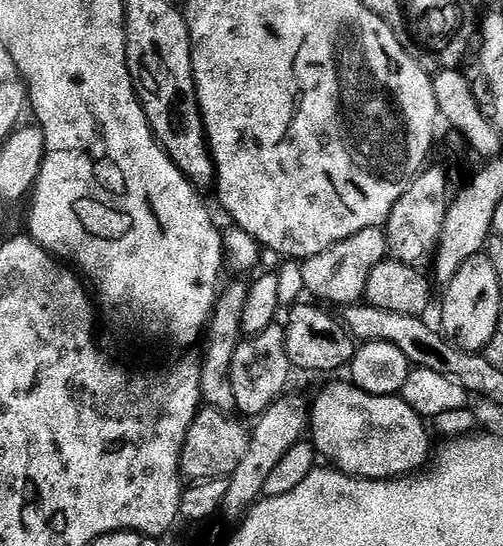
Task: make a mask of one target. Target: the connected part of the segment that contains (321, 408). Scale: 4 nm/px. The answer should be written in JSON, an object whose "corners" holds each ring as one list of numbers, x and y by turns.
{"corners":[[345,382,346,384,330,384,318,397,315,398,314,404,309,405,308,408,308,432,312,437,312,443,319,453,322,452,327,456,329,463,333,465,335,469,339,472,346,473,347,476,352,476,355,478,361,478,363,480,389,480,391,478,402,478,407,474,417,473,419,470,425,469,427,467,428,461,432,456,432,448,430,452,430,436,426,433,426,426,428,430,428,424,423,417,419,416,416,409,413,409,409,403,403,399,401,395,397,396,373,396,368,394,364,390,360,390,352,382]]}

